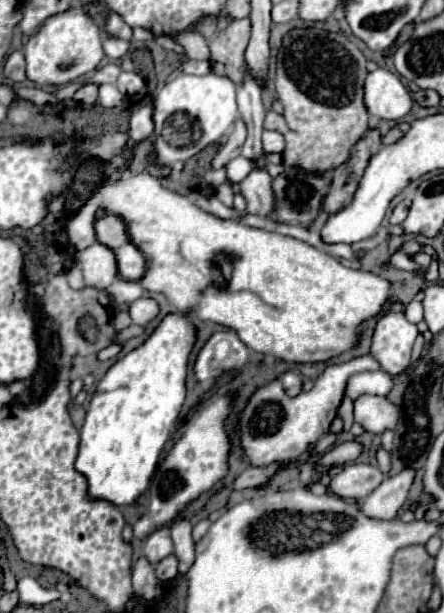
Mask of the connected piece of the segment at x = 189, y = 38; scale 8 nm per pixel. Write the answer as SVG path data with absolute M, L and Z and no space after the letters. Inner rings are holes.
M178 32L170 36L176 44L180 44L190 60L208 60L208 42L196 32Z

